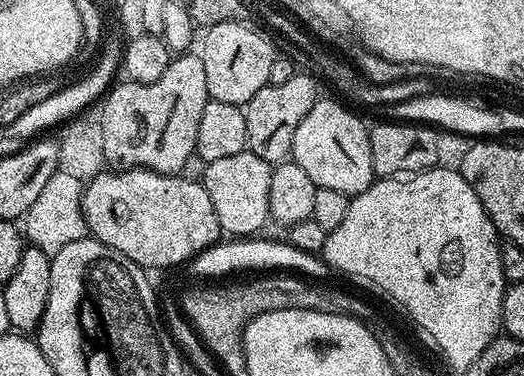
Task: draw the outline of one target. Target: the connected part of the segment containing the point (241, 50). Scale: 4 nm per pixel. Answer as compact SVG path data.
M244 21L236 22L220 22L214 26L208 27L204 31L205 34L200 35L199 53L203 60L203 72L207 76L207 92L210 99L223 104L235 104L244 107L247 100L251 100L251 96L255 96L255 92L259 92L259 88L269 85L269 77L271 76L271 64L279 56L278 51L273 51L273 42L265 34L260 34L253 26L244 26Z

